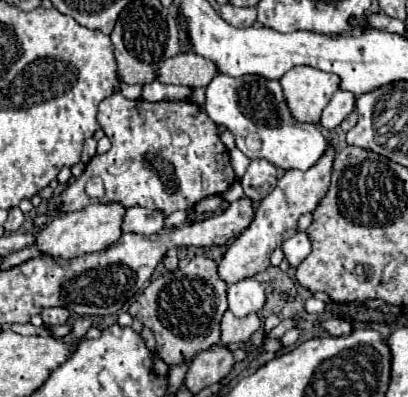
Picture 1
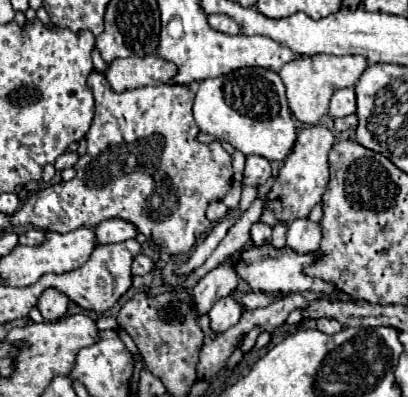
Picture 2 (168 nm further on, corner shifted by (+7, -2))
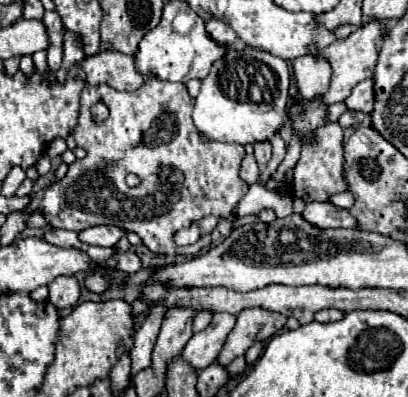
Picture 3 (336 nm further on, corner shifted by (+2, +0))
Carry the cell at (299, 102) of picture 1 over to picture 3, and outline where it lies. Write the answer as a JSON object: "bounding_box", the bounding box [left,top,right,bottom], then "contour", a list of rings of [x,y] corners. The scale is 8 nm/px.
{"bounding_box":[317,21,383,105],"contour":[[[369,21],[367,25],[363,25],[359,31],[351,33],[347,39],[335,41],[333,45],[329,45],[327,49],[317,53],[317,59],[323,59],[331,65],[333,73],[331,73],[331,83],[325,95],[321,95],[321,101],[325,105],[333,105],[333,103],[341,103],[345,101],[345,97],[349,95],[349,89],[353,89],[353,85],[371,79],[373,77],[373,69],[377,65],[377,43],[383,37],[383,29],[379,25],[379,21]]]}

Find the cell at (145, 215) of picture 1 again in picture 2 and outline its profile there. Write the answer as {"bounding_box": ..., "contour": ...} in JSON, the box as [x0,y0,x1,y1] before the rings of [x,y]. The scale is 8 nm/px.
{"bounding_box":[94,219,138,245],"contour":[[[106,219],[94,231],[96,231],[96,245],[122,243],[122,241],[134,239],[138,235],[138,229],[124,219]]]}

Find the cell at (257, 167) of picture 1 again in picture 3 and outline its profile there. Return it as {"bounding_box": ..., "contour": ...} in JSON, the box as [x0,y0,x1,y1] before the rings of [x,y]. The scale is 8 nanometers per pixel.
{"bounding_box":[253,143,271,167],"contour":[[[261,143],[261,145],[253,145],[255,149],[255,159],[259,167],[265,167],[271,159],[271,143]]]}

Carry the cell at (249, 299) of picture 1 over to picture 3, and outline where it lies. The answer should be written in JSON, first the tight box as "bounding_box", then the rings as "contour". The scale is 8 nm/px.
{"bounding_box":[183,313,237,369],"contour":[[[213,313],[213,321],[205,331],[195,333],[189,343],[183,347],[183,357],[195,367],[205,369],[215,363],[227,335],[237,323],[237,315],[231,313]]]}

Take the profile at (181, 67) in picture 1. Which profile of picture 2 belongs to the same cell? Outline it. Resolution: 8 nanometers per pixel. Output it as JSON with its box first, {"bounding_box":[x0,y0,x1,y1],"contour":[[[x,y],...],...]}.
{"bounding_box":[104,55,176,93],"contour":[[[150,55],[150,57],[128,57],[114,59],[106,65],[104,77],[116,93],[132,91],[146,85],[170,83],[176,75],[176,65]]]}

